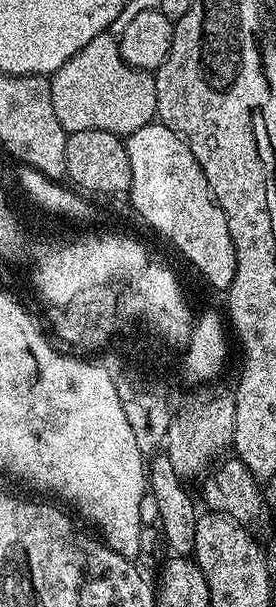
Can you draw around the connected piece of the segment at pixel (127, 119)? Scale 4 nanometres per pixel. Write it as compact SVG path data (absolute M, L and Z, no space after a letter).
M109 32L83 44L83 48L63 64L63 68L52 74L49 87L55 116L59 116L59 124L67 132L102 130L128 136L157 118L154 75L125 63L120 55L118 39Z

